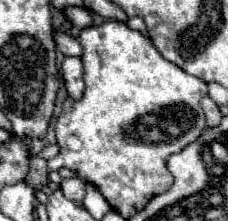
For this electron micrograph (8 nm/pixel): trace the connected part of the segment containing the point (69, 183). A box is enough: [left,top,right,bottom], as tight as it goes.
[61,179,85,205]

